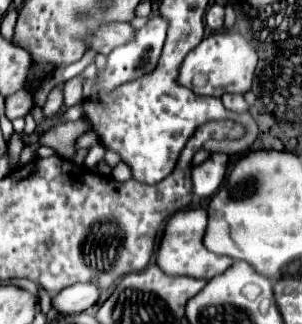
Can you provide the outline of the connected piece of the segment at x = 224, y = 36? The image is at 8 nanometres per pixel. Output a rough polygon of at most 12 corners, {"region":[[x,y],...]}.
{"region":[[211,33],[183,61],[179,83],[221,97],[251,89],[255,47]]}

